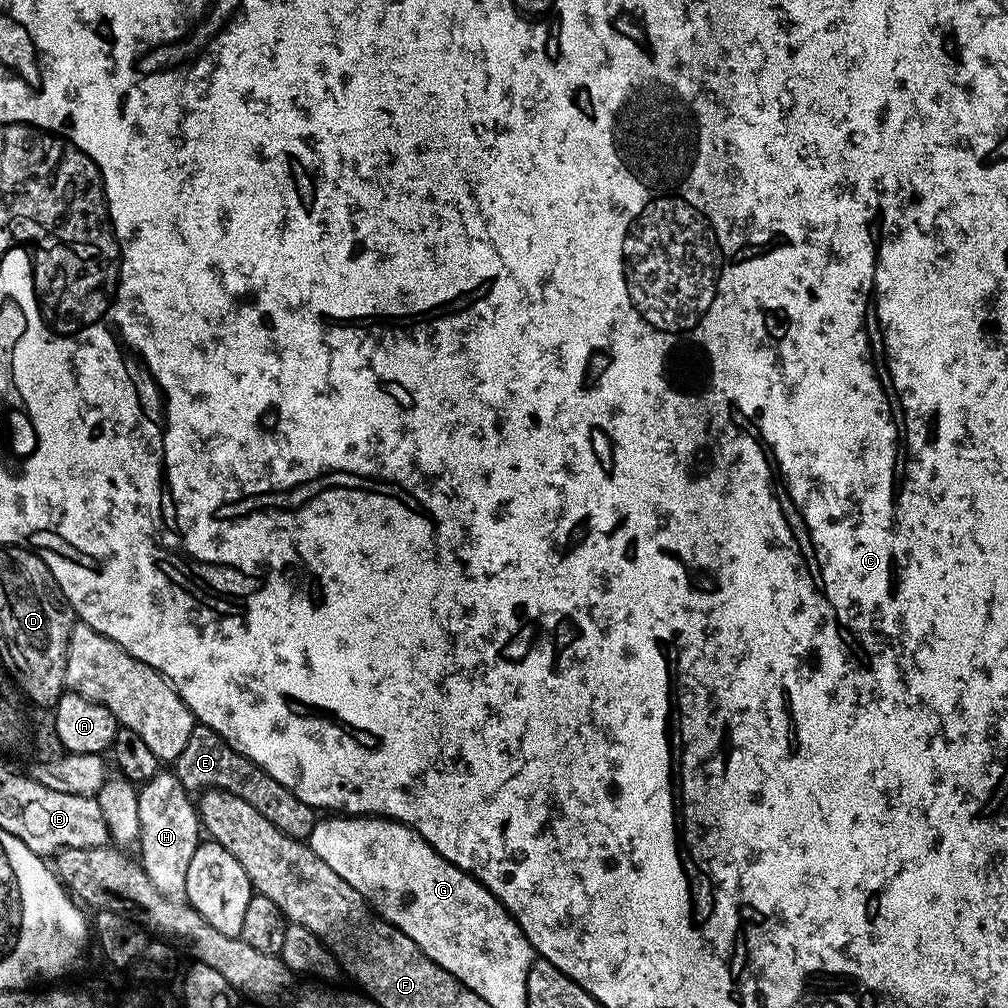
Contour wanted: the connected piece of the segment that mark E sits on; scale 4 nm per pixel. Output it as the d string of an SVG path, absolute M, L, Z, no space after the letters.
M197 723L190 734L190 742L186 742L182 754L174 762L174 771L178 782L189 794L199 794L210 788L226 790L230 794L238 794L242 802L250 802L262 818L274 822L278 830L296 840L307 841L308 835L314 830L318 819L317 809L310 807L298 794L286 790L282 782L270 778L266 770L262 770L254 762L250 762L238 750L234 750L214 730L205 724Z

